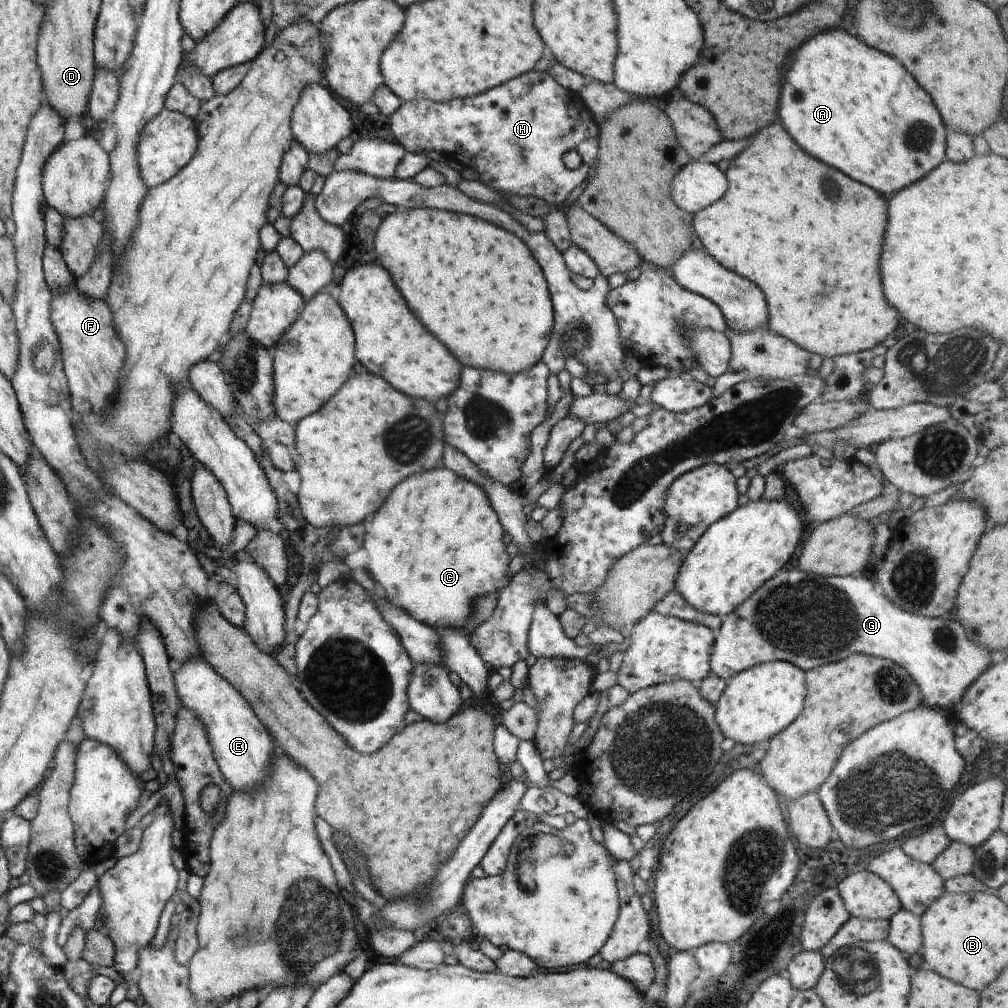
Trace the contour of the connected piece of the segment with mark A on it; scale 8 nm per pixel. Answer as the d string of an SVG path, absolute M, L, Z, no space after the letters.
M831 27L828 30L821 31L818 35L814 35L813 38L802 43L787 57L784 67L780 70L780 75L782 84L778 102L778 122L783 125L788 135L797 143L797 146L800 146L800 149L804 150L809 156L814 156L828 166L834 166L857 182L880 192L886 198L922 179L946 160L948 131L934 102L932 102L932 98L917 84L915 78L900 60L888 56L874 47L867 46L858 37L850 36L840 27Z

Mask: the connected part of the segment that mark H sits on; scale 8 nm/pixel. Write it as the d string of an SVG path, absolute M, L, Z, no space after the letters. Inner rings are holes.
M526 72L491 90L450 101L402 101L390 115L390 129L409 153L435 151L457 159L460 167L471 168L480 175L481 182L500 193L534 196L552 206L560 206L571 192L586 181L590 167L599 152L599 128L589 110L583 105L579 92L560 86L548 72ZM575 150L583 159L582 166L572 171L564 165L564 153Z

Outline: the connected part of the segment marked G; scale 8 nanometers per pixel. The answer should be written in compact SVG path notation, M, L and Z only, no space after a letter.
M799 567L792 568L792 570L786 570L786 568L781 568L776 573L776 576L769 578L752 594L748 596L744 602L736 610L732 610L728 616L722 621L722 626L718 631L718 636L715 636L714 646L712 650L712 656L710 657L710 668L711 672L716 676L719 676L722 680L728 680L732 678L735 674L739 672L748 670L753 666L772 662L772 661L782 661L790 662L794 666L798 666L804 671L808 669L813 669L828 663L838 662L840 658L846 658L850 654L865 654L872 655L875 657L880 657L883 659L891 660L902 666L910 676L912 680L916 682L916 686L920 688L920 692L923 696L923 705L935 708L939 706L940 708L953 708L956 710L958 703L962 700L964 692L968 690L968 686L980 676L984 674L988 667L992 665L997 658L991 652L988 652L986 648L982 648L979 644L974 644L968 640L966 631L964 627L956 620L948 619L947 617L940 618L924 618L924 616L916 616L912 612L906 612L902 608L898 608L892 600L888 600L882 592L881 586L876 582L872 574L868 573L866 576L822 576L817 574L808 574L807 572L802 572Z

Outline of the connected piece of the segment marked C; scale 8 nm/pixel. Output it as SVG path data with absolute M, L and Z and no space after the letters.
M440 466L400 482L374 513L363 542L368 552L367 571L381 593L414 620L438 629L463 631L466 620L474 614L474 600L492 592L500 593L502 588L508 586L508 564L511 559L503 542L504 533L486 492L476 482L470 482Z

